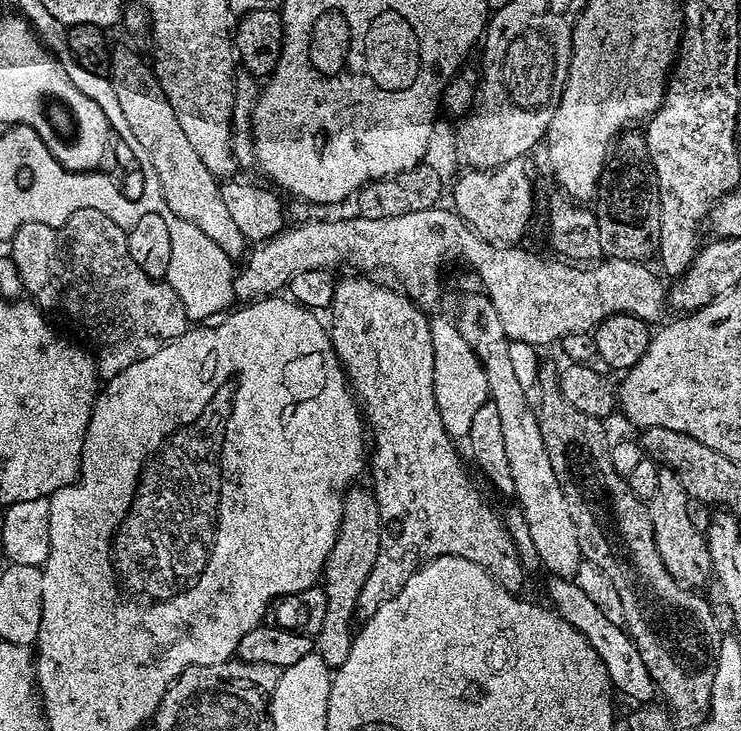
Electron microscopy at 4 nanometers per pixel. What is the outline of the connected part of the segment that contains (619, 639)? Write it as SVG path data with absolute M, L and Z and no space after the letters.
M552 578L549 581L547 603L551 611L561 616L566 622L570 622L570 626L574 626L574 630L578 630L578 634L582 634L582 638L590 642L594 654L602 658L602 666L606 666L608 680L613 689L618 690L619 695L621 692L622 695L637 700L635 702L637 705L647 705L651 701L648 699L657 695L656 683L650 678L646 670L646 662L642 662L642 654L638 654L632 637L621 625L610 622L610 618L603 616L602 610L594 606L593 600L583 592L582 586L576 584L575 579Z

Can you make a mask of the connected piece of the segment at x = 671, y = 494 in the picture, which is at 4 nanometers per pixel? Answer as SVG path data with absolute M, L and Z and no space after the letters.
M661 467L658 474L658 490L654 490L654 498L647 501L646 507L652 523L652 537L656 543L656 549L668 572L681 582L700 586L696 584L712 576L712 563L705 533L694 530L694 525L688 517L689 499L676 475L669 468Z

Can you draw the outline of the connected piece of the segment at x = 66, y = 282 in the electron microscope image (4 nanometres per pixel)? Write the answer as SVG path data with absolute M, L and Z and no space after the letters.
M83 208L70 214L67 222L57 228L42 222L23 224L12 235L10 247L19 287L28 291L27 299L41 310L53 308L56 312L65 312L88 335L92 343L90 352L101 381L107 382L122 374L126 366L134 366L134 362L142 362L142 358L158 354L162 346L189 331L188 313L178 310L178 297L170 285L146 275L130 258L125 229L93 208Z

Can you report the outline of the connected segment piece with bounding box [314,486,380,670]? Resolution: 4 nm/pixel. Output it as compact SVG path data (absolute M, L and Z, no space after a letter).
M349 487L339 501L336 533L322 571L324 613L320 616L320 629L314 632L314 651L329 670L340 668L342 662L346 662L346 654L350 654L354 635L352 615L357 615L358 594L380 549L380 515L376 509L376 497L371 491L363 492L355 487Z

